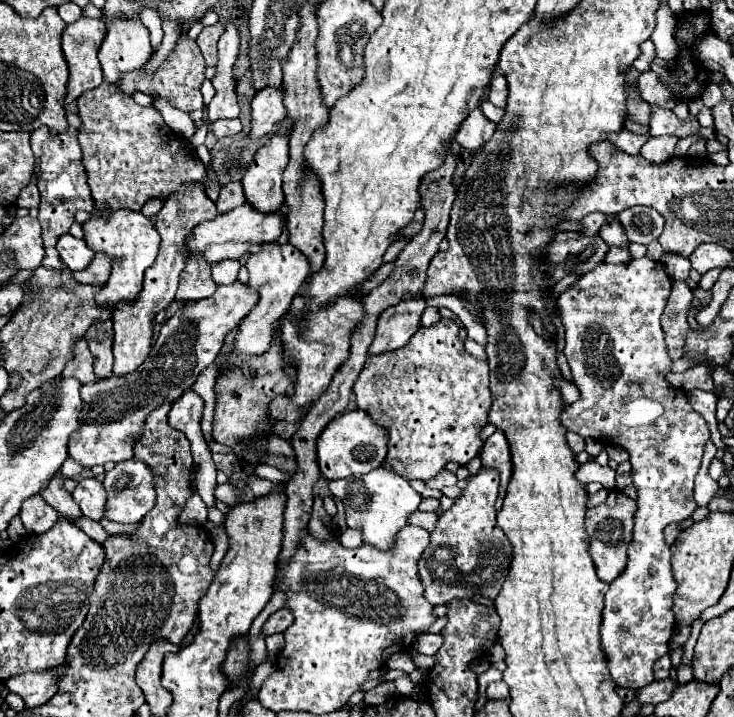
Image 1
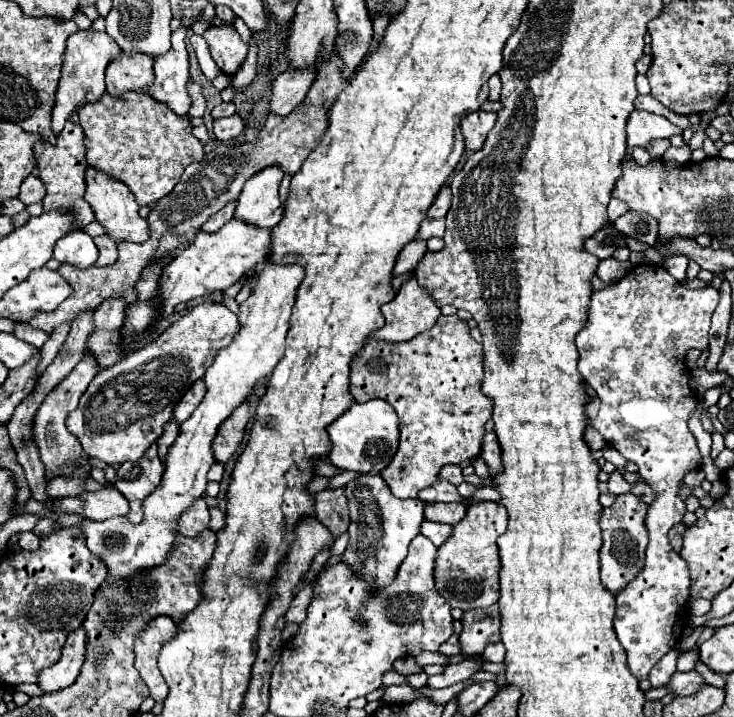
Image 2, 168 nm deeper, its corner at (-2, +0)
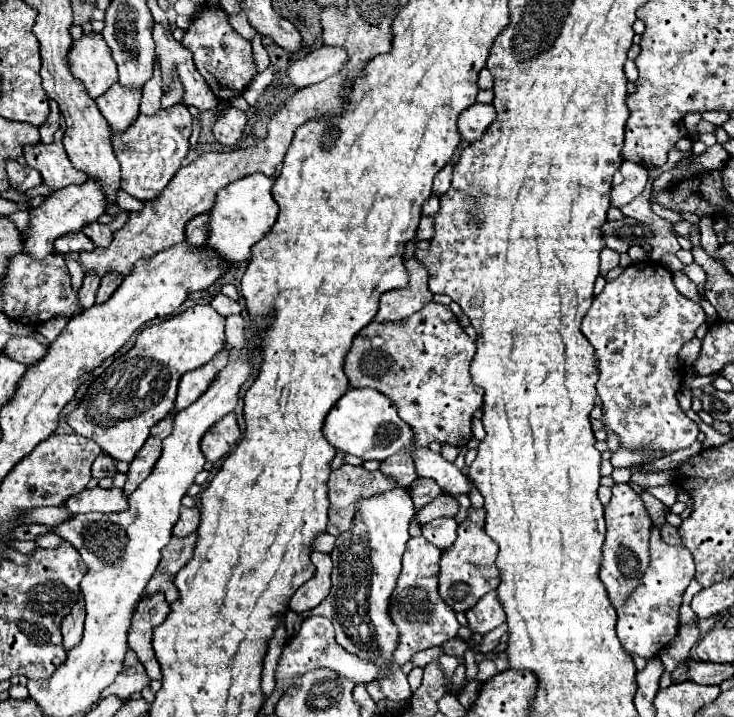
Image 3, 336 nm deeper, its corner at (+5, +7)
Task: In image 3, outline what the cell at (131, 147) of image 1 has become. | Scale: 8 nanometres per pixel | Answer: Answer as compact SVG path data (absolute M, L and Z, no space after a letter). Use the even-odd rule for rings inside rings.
M177 103L169 109L159 109L155 115L143 115L125 129L125 133L111 131L111 145L121 163L121 189L139 201L157 197L189 153L191 113L185 105Z

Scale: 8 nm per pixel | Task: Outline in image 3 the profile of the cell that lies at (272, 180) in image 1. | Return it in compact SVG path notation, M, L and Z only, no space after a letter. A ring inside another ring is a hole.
M247 175L237 183L221 189L217 193L215 207L211 209L211 223L209 223L209 239L207 247L213 247L229 265L249 261L251 247L271 229L277 219L279 207L271 195L273 181L267 175Z

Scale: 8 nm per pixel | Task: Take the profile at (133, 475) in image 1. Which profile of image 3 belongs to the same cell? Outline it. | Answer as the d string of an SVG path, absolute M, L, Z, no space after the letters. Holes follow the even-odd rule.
M171 415L165 417L161 423L157 423L153 429L151 429L151 435L149 439L145 441L145 447L141 447L141 451L135 455L135 459L129 463L129 471L127 471L127 483L123 487L123 495L131 495L151 473L153 465L157 463L159 455L161 455L161 443L163 439L171 433Z

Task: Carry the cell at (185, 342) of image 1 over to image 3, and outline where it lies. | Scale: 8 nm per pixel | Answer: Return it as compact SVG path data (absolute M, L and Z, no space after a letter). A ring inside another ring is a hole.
M209 303L193 305L163 323L145 327L135 345L89 385L77 409L67 415L69 427L93 439L109 457L129 463L147 441L149 429L173 409L183 373L209 363L221 347L225 347L225 317Z

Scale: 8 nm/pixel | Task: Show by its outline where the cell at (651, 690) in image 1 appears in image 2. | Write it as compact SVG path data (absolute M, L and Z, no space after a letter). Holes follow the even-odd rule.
M696 670L676 672L672 676L672 680L668 682L668 686L670 686L670 692L674 692L678 696L690 696L690 694L696 694L700 690L700 686L706 686L706 680Z

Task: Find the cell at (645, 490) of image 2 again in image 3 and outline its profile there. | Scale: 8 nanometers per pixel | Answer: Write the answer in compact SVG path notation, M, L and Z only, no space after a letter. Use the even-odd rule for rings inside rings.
M641 491L641 499L643 499L643 503L645 503L645 507L647 507L647 511L649 511L649 515L651 515L651 519L653 519L653 525L663 525L665 523L665 507L663 507L663 503L659 501L659 499L655 499L649 491Z

